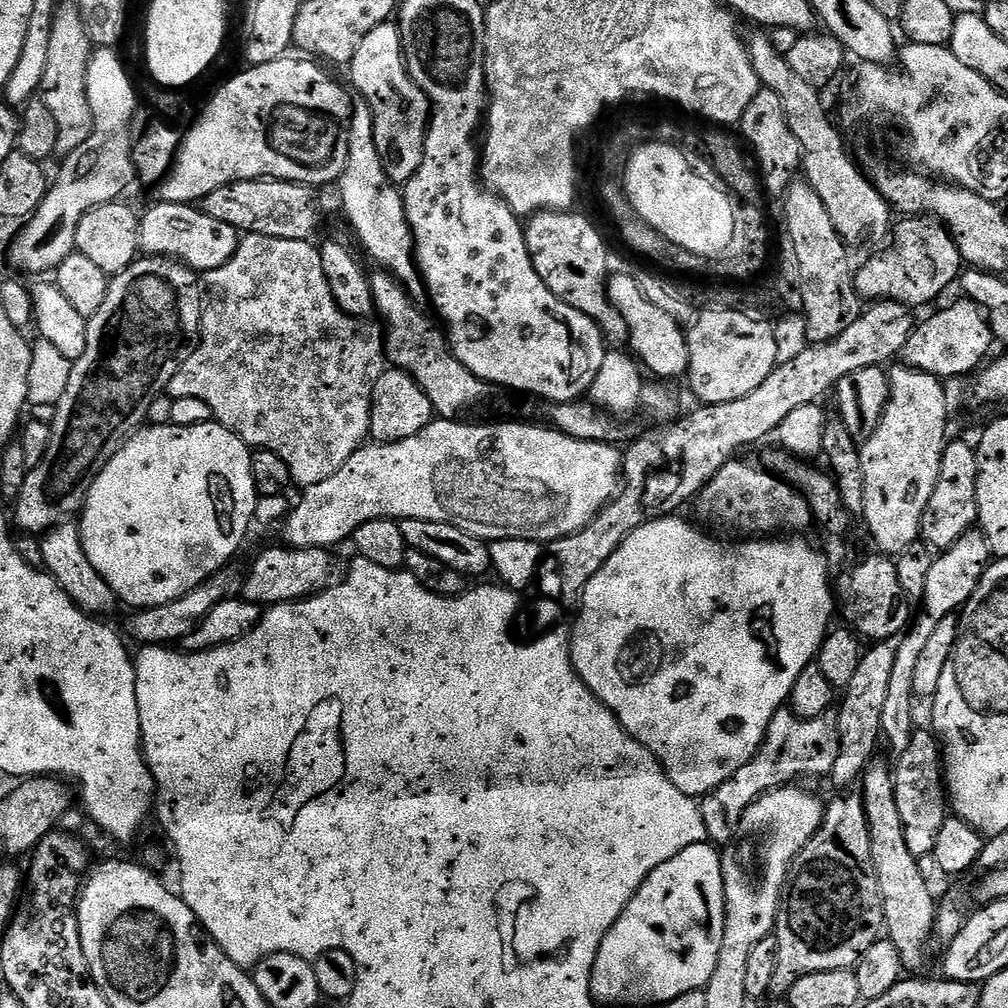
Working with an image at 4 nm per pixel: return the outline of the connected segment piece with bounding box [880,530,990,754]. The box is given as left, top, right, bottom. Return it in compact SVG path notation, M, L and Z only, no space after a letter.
M979 530L962 534L962 538L954 542L954 546L943 549L933 559L930 574L926 578L926 594L922 601L922 609L924 608L928 616L922 617L917 624L915 621L903 633L894 658L894 670L890 673L890 684L886 689L886 702L882 705L880 731L886 744L888 740L889 746L893 748L893 753L899 754L906 750L913 731L917 727L916 712L912 709L912 700L914 701L912 683L914 682L914 669L918 667L918 658L926 647L926 641L930 639L930 634L938 620L959 613L963 609L964 603L974 594L978 582L984 576L984 569L989 563L988 543L983 532Z

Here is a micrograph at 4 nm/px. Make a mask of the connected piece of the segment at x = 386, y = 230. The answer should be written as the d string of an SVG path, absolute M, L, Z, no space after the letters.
M363 98L357 99L352 106L352 123L346 128L346 155L344 157L344 172L338 181L340 188L340 200L344 203L344 212L348 215L348 224L356 231L360 244L364 247L363 255L376 263L383 271L396 277L413 297L423 297L426 285L416 265L416 253L412 242L412 231L407 220L404 219L404 198L399 187L394 186L389 179L386 170L383 169L383 160L379 156L378 147L374 140L375 123L372 121L371 107Z

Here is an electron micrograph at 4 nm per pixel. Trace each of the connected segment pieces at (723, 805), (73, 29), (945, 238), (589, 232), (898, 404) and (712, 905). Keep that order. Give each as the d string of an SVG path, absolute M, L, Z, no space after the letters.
M790 710L774 714L766 730L760 748L722 786L718 786L702 800L702 811L708 840L716 846L727 846L737 839L744 812L760 796L773 792L775 788L787 788L797 782L804 782L807 776L831 777L834 758L838 756L840 731L836 717L825 714L818 718L803 720Z
M75 2L61 3L52 20L50 55L39 91L50 114L54 114L54 123L58 126L56 156L60 158L65 158L82 146L82 142L91 134L92 114L90 102L87 100L86 78L93 51L94 45L84 25L79 6Z
M923 216L901 219L895 225L891 244L892 248L885 247L880 250L885 252L870 257L860 269L855 269L856 292L861 301L893 300L898 304L905 304L910 310L917 310L923 304L938 299L962 275L956 237L942 226L941 221Z
M576 210L563 212L537 212L527 221L524 229L526 246L532 259L538 278L558 298L562 298L574 310L586 314L594 321L612 346L624 346L629 343L628 327L622 318L620 309L610 299L610 271L608 272L608 244L604 236L584 216L579 216Z
M907 366L899 367L888 372L888 401L880 425L870 439L863 441L859 449L865 492L862 519L868 523L868 532L876 543L875 551L889 558L899 556L911 544L920 540L922 514L926 510L926 502L930 502L930 494L934 494L934 486L938 486L946 443L944 431L950 419L941 377Z
M708 842L686 846L686 850L682 850L682 854L674 854L674 858L670 858L670 862L662 862L662 866L658 866L658 870L654 870L648 875L646 882L642 882L642 886L634 894L634 898L630 898L630 906L626 906L626 910L622 910L622 918L618 918L618 922L614 922L614 926L606 934L606 938L602 938L598 958L594 958L590 990L593 1001L597 1005L656 1004L656 1006L663 1006L674 998L682 998L682 994L690 994L707 988L710 978L714 974L714 966L718 966L718 950L722 950L722 934L724 933L724 878L720 857L721 853Z

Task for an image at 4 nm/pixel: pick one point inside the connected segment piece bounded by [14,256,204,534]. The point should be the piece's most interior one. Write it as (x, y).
(153, 308)

